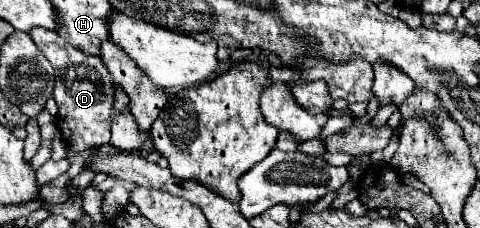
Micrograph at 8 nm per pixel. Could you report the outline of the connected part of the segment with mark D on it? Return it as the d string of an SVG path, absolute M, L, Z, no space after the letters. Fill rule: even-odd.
M36 27L30 31L32 41L40 47L40 51L48 57L48 61L56 69L56 85L54 85L54 99L60 107L56 125L70 145L72 151L86 151L94 145L104 145L110 141L110 125L114 119L114 91L118 83L110 77L108 69L104 67L102 59L98 55L88 55L64 39L60 41L60 35L56 31L48 31L42 27Z

